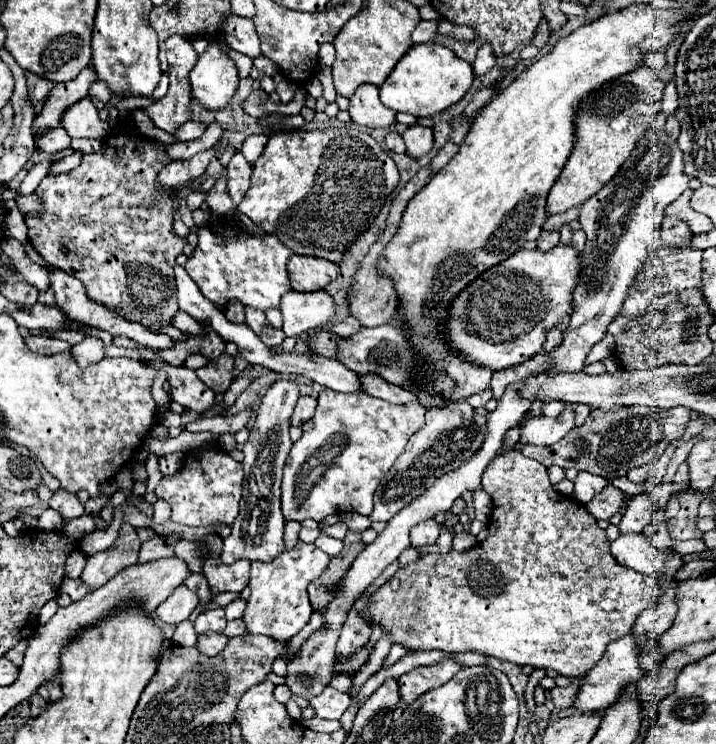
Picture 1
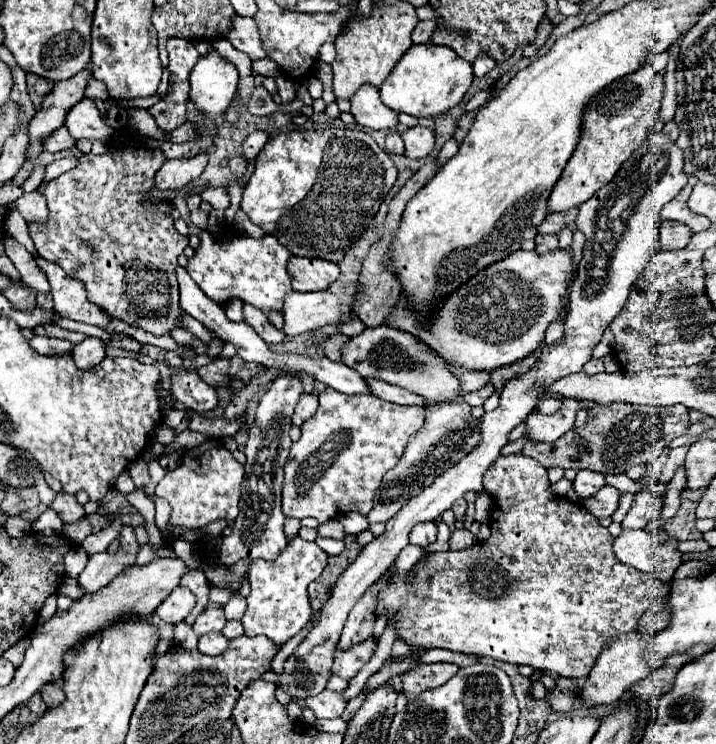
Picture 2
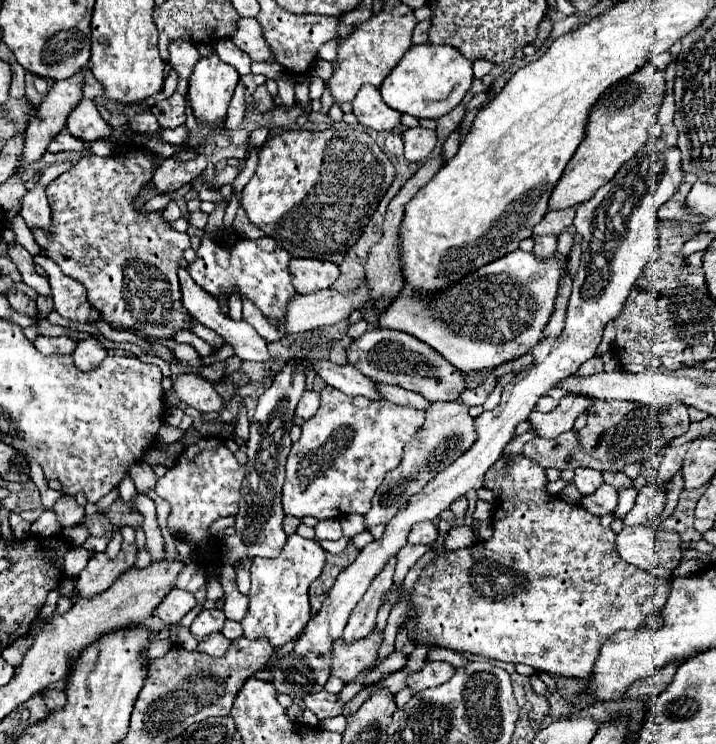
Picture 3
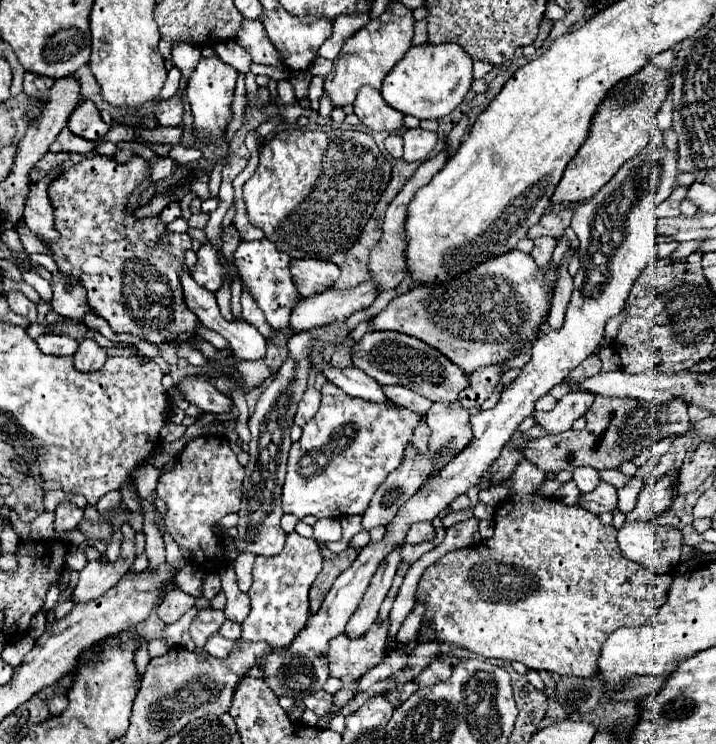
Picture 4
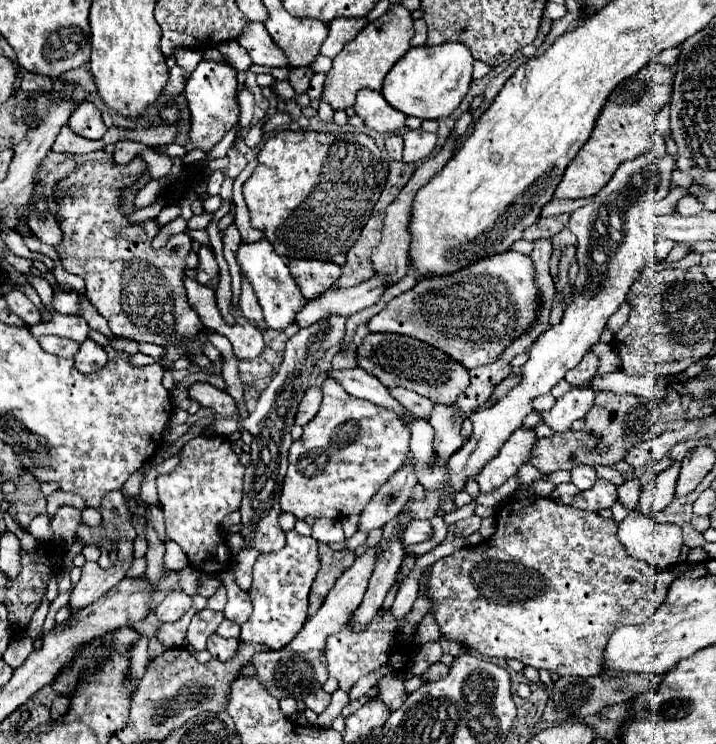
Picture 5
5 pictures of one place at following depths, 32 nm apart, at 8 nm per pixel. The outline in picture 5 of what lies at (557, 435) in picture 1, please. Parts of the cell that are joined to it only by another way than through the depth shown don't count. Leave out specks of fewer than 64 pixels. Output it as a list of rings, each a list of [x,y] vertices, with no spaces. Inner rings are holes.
[[[572,388],[570,392],[556,400],[556,406],[552,410],[540,412],[540,418],[554,432],[566,432],[576,420],[586,416],[588,408],[592,408],[594,404],[594,396],[596,394],[590,392],[590,388]]]

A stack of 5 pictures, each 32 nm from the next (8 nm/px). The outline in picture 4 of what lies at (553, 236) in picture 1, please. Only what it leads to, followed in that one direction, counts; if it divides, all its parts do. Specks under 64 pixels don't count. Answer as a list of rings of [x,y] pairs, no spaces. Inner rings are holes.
[[[552,236],[536,238],[536,240],[534,240],[532,256],[534,256],[534,260],[536,260],[540,266],[546,266],[546,264],[548,264],[548,260],[552,258],[554,248],[556,248],[556,238],[552,238]]]

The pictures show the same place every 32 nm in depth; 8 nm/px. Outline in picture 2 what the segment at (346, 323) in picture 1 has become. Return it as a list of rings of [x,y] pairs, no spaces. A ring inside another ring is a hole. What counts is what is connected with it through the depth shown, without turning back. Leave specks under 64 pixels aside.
[[[349,318],[340,327],[339,331],[348,337],[354,337],[362,333],[366,325],[359,319]]]

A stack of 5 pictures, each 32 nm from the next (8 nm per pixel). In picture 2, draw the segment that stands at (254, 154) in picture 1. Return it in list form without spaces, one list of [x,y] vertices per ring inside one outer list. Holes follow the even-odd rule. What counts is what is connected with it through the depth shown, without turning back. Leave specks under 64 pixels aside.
[[[252,132],[246,140],[244,140],[244,144],[242,144],[242,154],[244,154],[244,158],[246,160],[256,160],[258,158],[258,154],[260,154],[260,150],[264,148],[264,144],[266,144],[266,140],[268,140],[268,134],[266,132]]]

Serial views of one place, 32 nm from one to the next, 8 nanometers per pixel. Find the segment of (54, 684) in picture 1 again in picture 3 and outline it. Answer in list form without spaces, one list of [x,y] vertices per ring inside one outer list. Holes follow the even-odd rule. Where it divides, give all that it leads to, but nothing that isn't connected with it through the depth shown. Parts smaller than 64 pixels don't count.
[[[46,688],[46,690],[42,692],[42,696],[44,696],[44,702],[46,702],[46,706],[48,706],[50,710],[58,710],[58,708],[62,708],[64,702],[66,702],[64,690],[58,690],[58,688]]]

